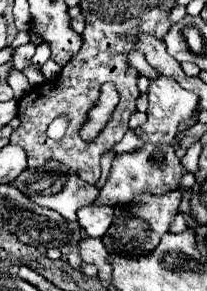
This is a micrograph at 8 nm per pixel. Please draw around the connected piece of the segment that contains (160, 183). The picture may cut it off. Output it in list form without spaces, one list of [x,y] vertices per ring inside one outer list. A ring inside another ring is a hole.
[[[144,144],[142,148],[136,148],[132,152],[116,154],[112,162],[112,170],[108,174],[108,180],[104,188],[100,190],[100,196],[96,204],[110,204],[110,206],[122,206],[130,204],[138,192],[152,192],[154,196],[162,196],[166,192],[172,192],[178,188],[180,178],[186,174],[184,166],[174,154],[172,146],[154,146],[154,144]]]

